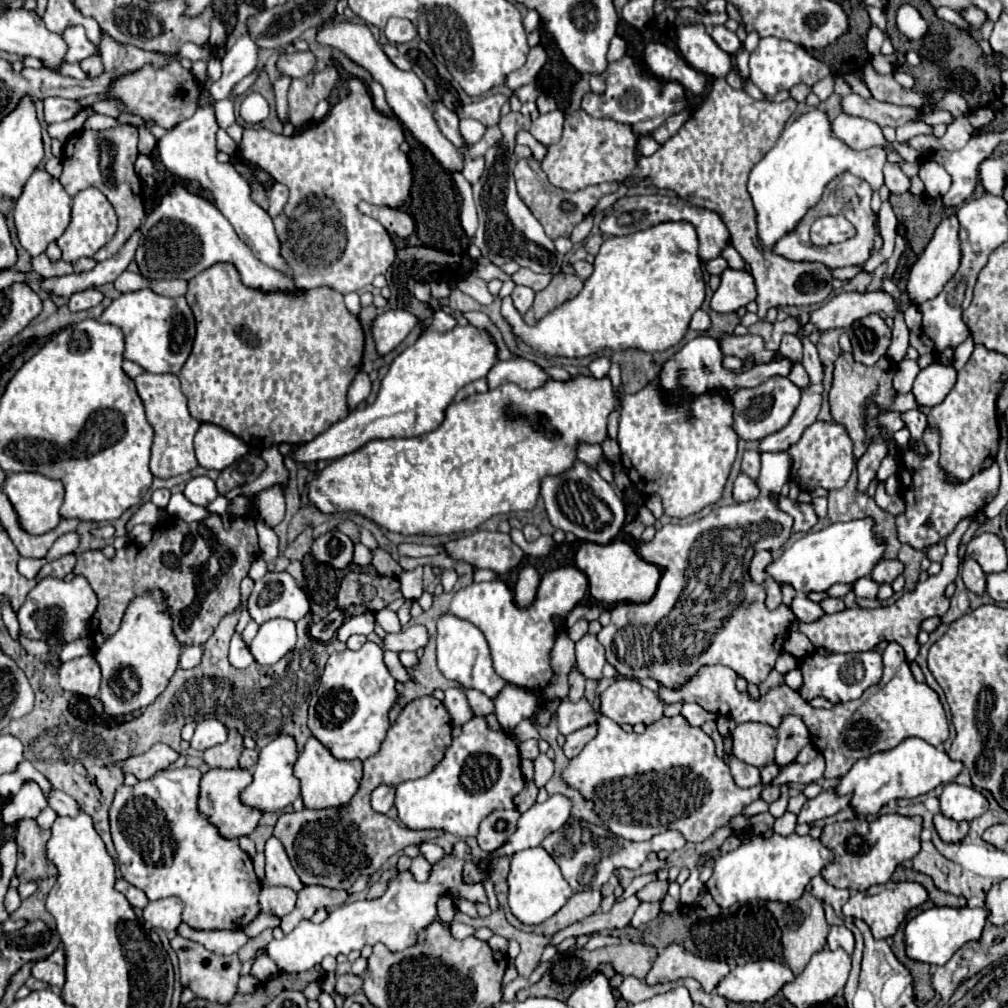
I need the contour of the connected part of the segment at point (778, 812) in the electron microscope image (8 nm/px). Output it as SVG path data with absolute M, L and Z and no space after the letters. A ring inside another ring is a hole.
M784 784L784 786L780 788L780 798L770 804L770 814L772 814L774 818L780 818L780 816L786 812L786 808L788 808L788 784Z

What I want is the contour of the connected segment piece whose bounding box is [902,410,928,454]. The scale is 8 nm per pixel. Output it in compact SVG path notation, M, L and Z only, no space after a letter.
M908 410L902 414L908 430L910 430L910 436L912 440L916 442L916 448L920 450L920 454L928 454L928 450L924 450L924 442L922 442L922 434L926 430L926 416L918 410Z

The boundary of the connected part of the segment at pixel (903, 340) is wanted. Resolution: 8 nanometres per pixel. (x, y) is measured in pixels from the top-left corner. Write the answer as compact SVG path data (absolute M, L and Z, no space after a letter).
M902 286L900 290L900 298L894 300L888 292L884 290L866 290L866 292L842 292L842 294L836 294L832 296L826 304L822 304L822 308L818 308L816 312L812 312L810 316L810 322L804 324L804 332L810 334L812 330L830 330L830 328L848 328L852 322L856 322L858 318L870 314L870 312L886 312L888 316L892 316L896 320L896 348L888 348L888 358L892 362L900 362L906 354L906 348L908 348L908 328L906 328L906 322L904 322L904 310L912 306L912 300L908 298L908 292L906 288Z

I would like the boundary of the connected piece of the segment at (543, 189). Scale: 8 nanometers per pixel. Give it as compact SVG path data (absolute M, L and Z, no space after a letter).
M522 158L518 160L516 168L514 168L514 176L516 176L516 186L518 186L518 194L524 200L524 204L530 208L530 212L536 216L536 220L544 226L548 238L556 240L560 236L570 238L574 226L578 222L582 222L590 210L594 208L594 204L604 196L604 194L612 194L620 188L622 182L604 182L598 184L596 188L586 188L584 192L566 192L560 190L556 186L552 186L546 178L546 174L540 170L540 162L536 158Z

